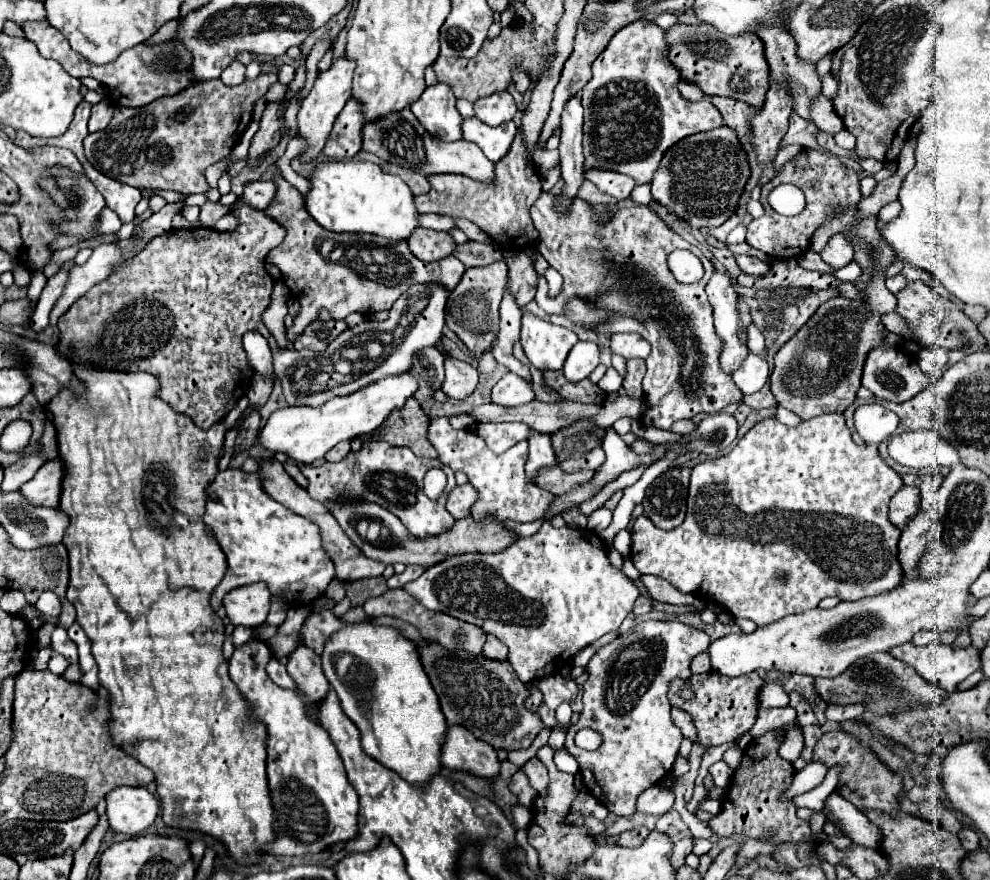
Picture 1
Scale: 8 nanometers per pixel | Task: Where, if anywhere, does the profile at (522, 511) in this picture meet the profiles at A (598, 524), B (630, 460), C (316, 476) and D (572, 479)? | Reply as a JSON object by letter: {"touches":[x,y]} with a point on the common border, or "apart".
{"A":"apart","B":{"touches":[549,507]},"C":{"touches":[445,464]},"D":{"touches":[544,489]}}

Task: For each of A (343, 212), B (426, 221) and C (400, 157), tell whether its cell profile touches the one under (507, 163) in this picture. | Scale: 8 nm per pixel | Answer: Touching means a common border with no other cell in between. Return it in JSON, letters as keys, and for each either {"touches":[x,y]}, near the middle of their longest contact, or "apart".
{"A":{"touches":[415,206]},"B":{"touches":[437,213]},"C":{"touches":[466,175]}}

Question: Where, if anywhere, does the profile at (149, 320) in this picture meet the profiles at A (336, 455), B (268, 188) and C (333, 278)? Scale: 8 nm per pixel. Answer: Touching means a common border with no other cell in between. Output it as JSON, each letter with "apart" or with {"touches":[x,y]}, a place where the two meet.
{"A":"apart","B":{"touches":[250,206]},"C":{"touches":[281,227]}}

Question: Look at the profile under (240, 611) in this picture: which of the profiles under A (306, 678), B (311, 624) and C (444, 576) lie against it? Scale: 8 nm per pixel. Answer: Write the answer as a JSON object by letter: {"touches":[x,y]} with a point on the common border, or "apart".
{"A":"apart","B":"apart","C":"apart"}

